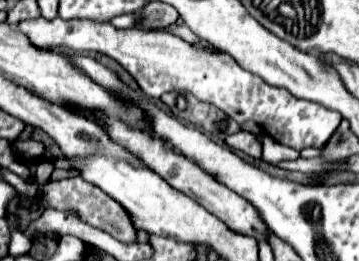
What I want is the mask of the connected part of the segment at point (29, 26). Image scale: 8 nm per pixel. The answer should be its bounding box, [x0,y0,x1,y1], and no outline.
[17,20,343,150]

